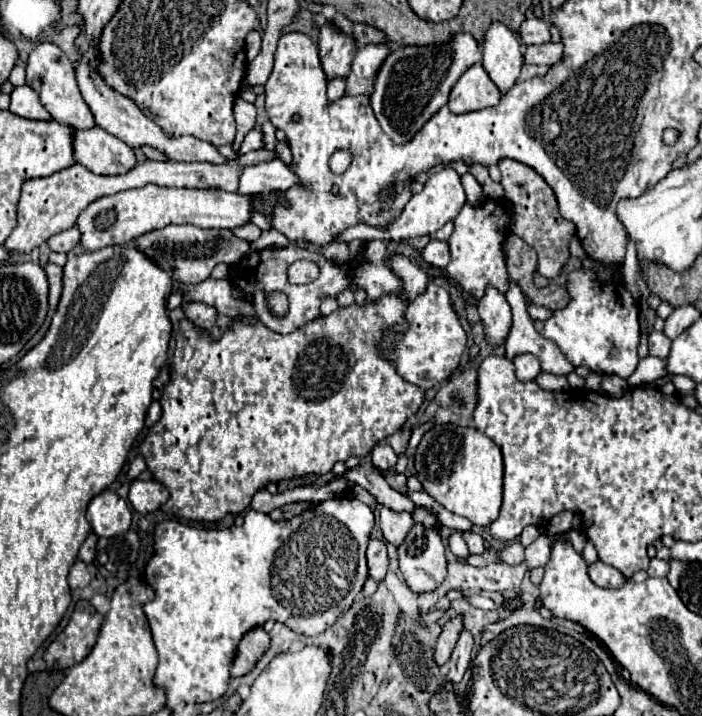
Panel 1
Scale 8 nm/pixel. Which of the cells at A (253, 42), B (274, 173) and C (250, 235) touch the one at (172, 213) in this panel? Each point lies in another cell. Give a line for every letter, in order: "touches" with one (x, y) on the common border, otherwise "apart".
A: apart
B: touches (247, 193)
C: touches (241, 226)

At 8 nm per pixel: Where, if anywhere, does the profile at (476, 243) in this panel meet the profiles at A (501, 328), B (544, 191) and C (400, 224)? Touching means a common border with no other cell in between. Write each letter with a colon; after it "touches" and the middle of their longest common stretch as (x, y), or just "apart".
A: touches (492, 287)
B: touches (512, 213)
C: touches (459, 211)

